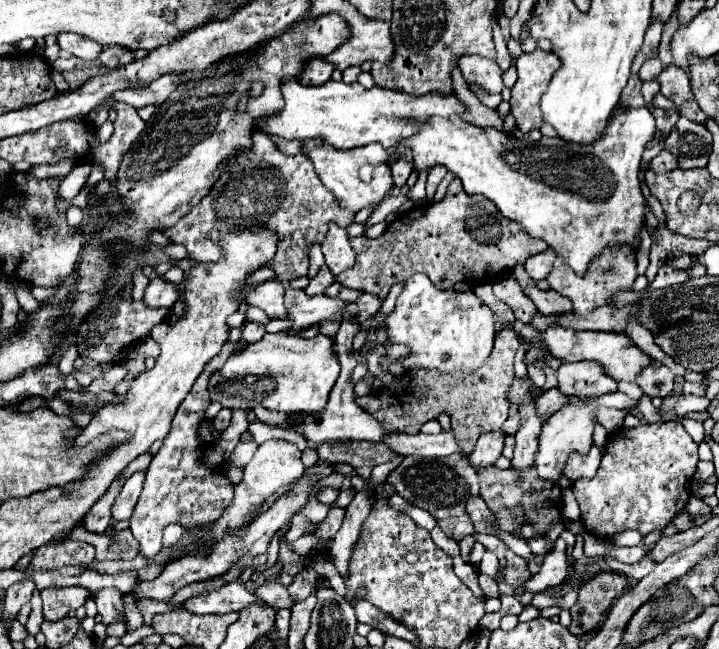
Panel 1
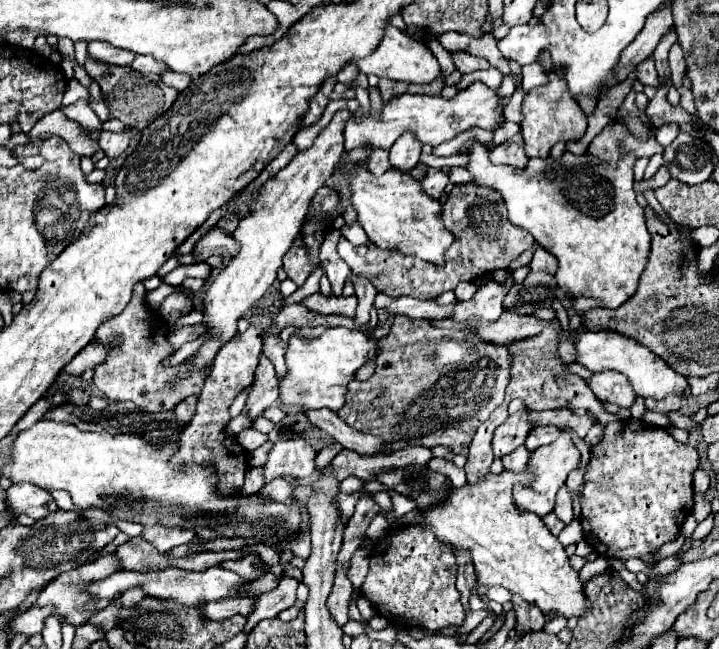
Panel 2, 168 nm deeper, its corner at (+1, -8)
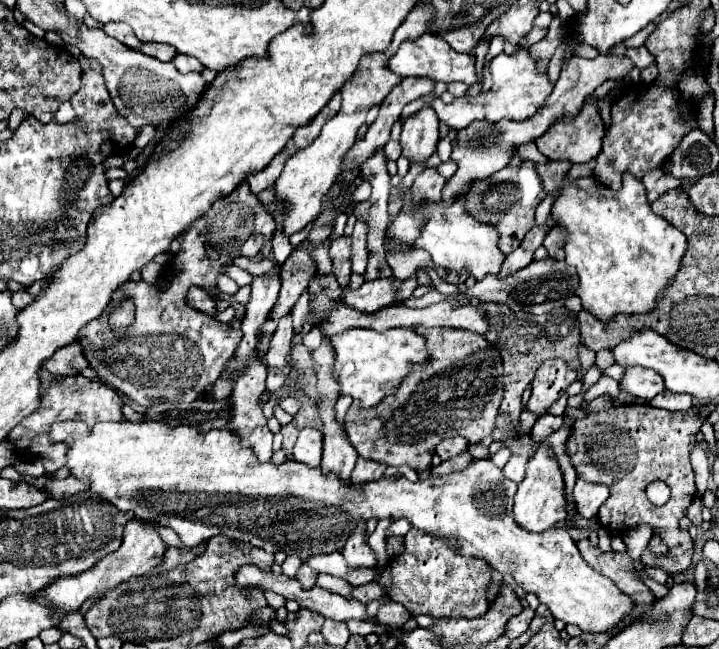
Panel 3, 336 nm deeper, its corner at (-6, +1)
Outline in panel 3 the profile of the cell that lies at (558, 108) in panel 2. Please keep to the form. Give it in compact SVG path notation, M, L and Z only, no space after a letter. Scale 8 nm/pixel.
M608 81L604 85L600 85L584 103L582 111L572 117L572 115L564 115L560 121L556 121L540 139L536 139L536 147L542 155L546 155L548 159L570 159L572 163L586 163L592 157L596 157L602 149L602 137L604 137L604 123L598 111L598 101L612 89L616 87L618 81Z

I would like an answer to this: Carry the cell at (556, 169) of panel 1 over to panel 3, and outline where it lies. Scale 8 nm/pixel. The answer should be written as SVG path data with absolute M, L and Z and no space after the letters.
M632 173L622 175L622 189L614 191L594 175L576 181L562 181L556 189L556 197L552 203L552 219L556 227L566 231L566 261L574 263L576 273L580 277L580 285L576 289L578 297L582 299L582 307L588 309L598 319L612 319L614 313L646 313L656 303L656 295L664 289L664 285L676 275L680 267L680 259L686 251L686 237L680 235L676 227L672 227L666 219L654 215L650 211L650 203L646 199L646 191L640 179Z

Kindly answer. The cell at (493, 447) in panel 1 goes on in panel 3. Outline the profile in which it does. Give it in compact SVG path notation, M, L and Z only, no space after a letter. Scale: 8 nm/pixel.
M550 359L540 365L532 381L532 395L526 403L526 411L542 417L548 413L550 405L558 401L570 383L576 381L576 371L568 369L562 359Z

